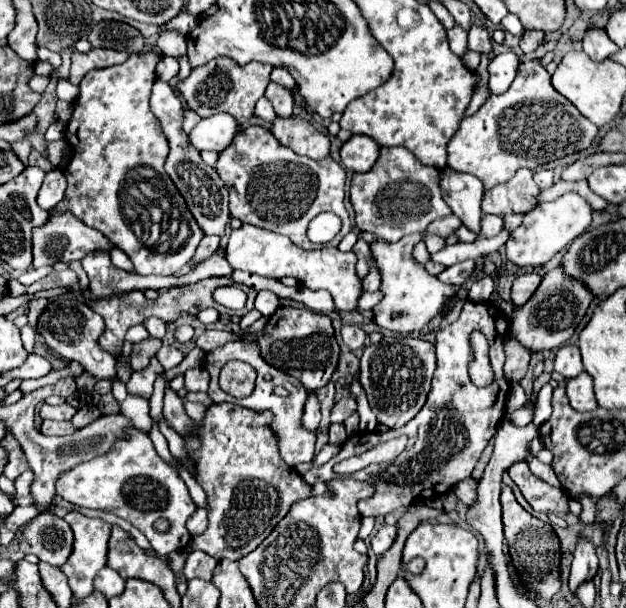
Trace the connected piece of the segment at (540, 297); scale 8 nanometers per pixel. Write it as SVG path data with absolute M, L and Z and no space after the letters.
M557 267L543 277L533 297L509 315L509 335L513 335L531 353L561 347L567 339L571 339L575 327L583 319L591 301L593 301L593 295L585 289L585 285L565 277L563 269Z

